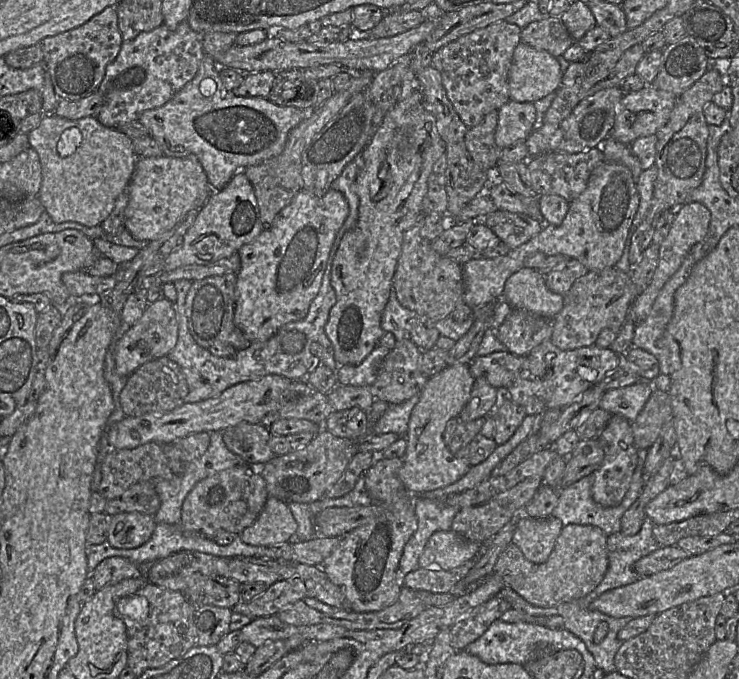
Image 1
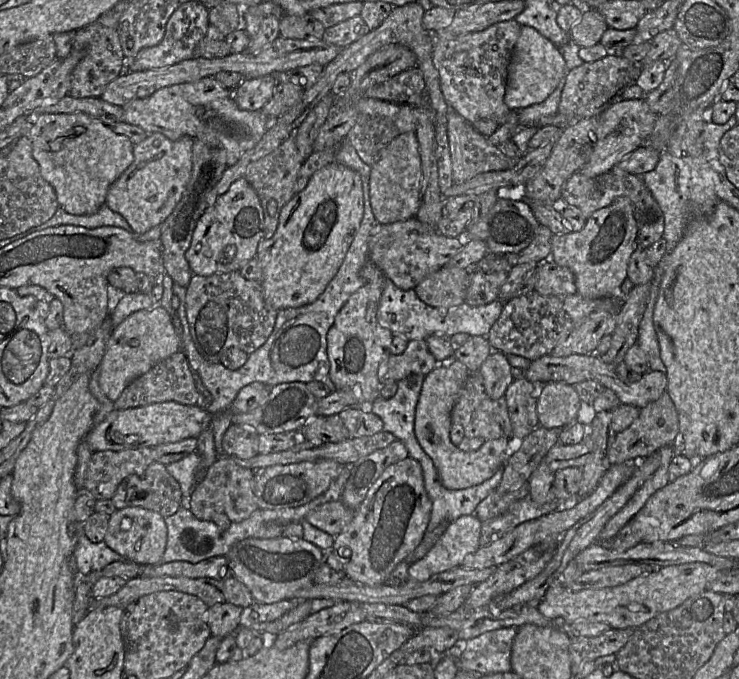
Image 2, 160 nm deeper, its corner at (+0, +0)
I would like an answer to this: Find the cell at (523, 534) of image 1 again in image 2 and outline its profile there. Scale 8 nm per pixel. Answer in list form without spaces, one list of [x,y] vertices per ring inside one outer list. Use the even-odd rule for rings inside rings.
[[[689,562],[654,569],[654,571],[648,574],[643,574],[618,586],[579,591],[567,589],[561,577],[561,579],[555,580],[547,589],[544,597],[538,604],[538,610],[543,616],[549,619],[562,618],[567,623],[592,621],[609,624],[614,629],[638,628],[659,614],[675,609],[690,597],[703,592],[706,590],[707,584],[720,575],[721,571],[709,564]]]

